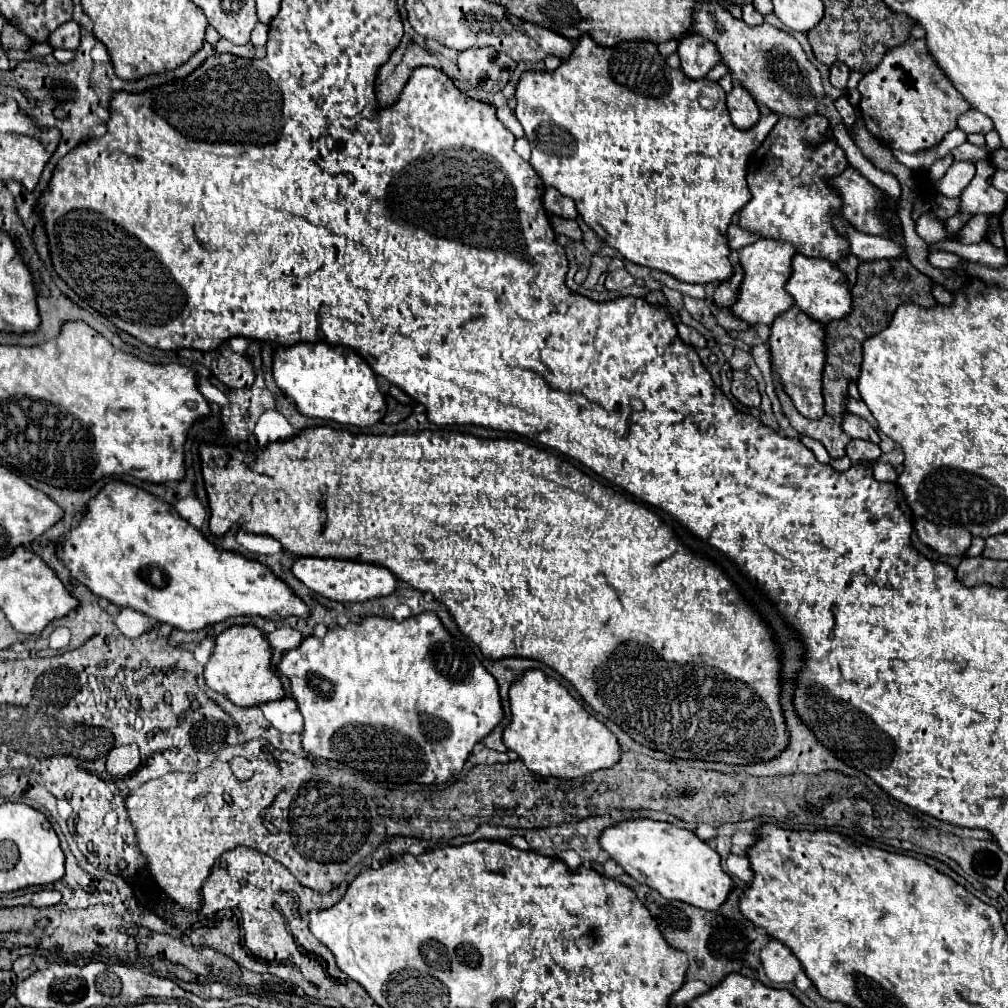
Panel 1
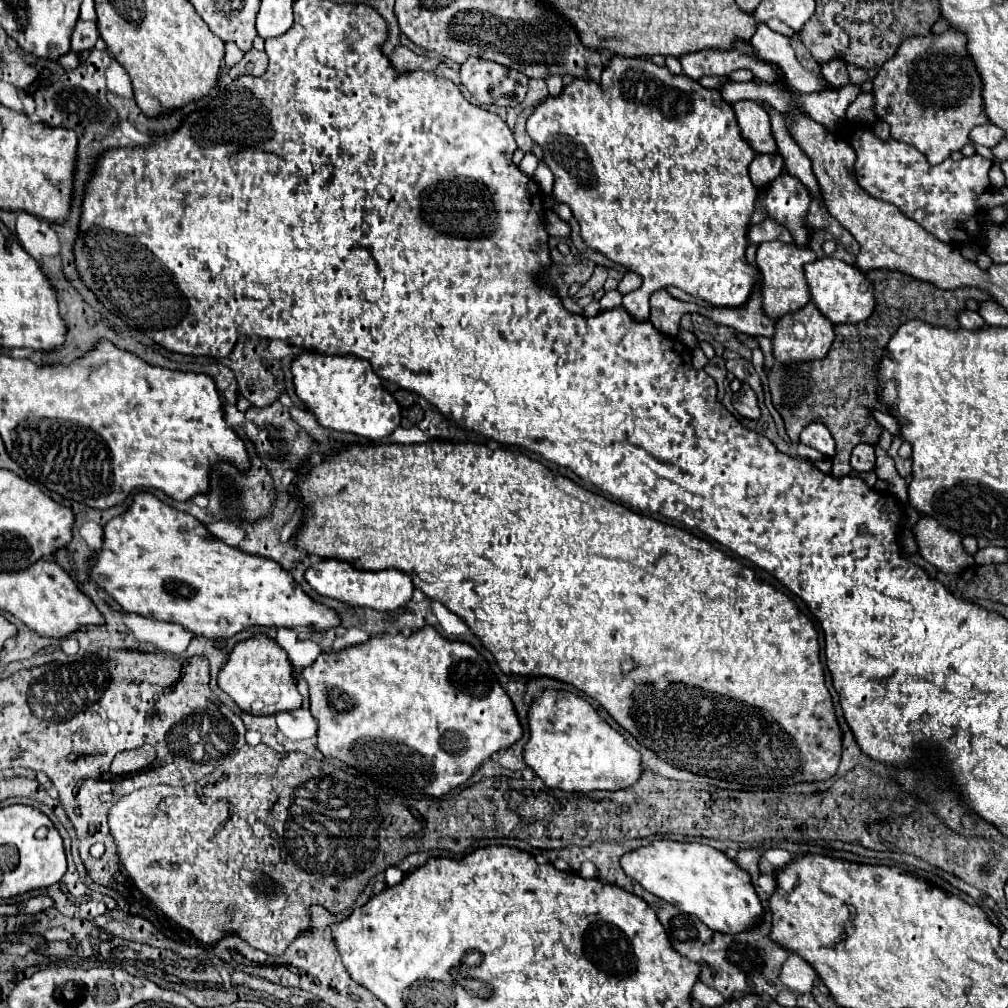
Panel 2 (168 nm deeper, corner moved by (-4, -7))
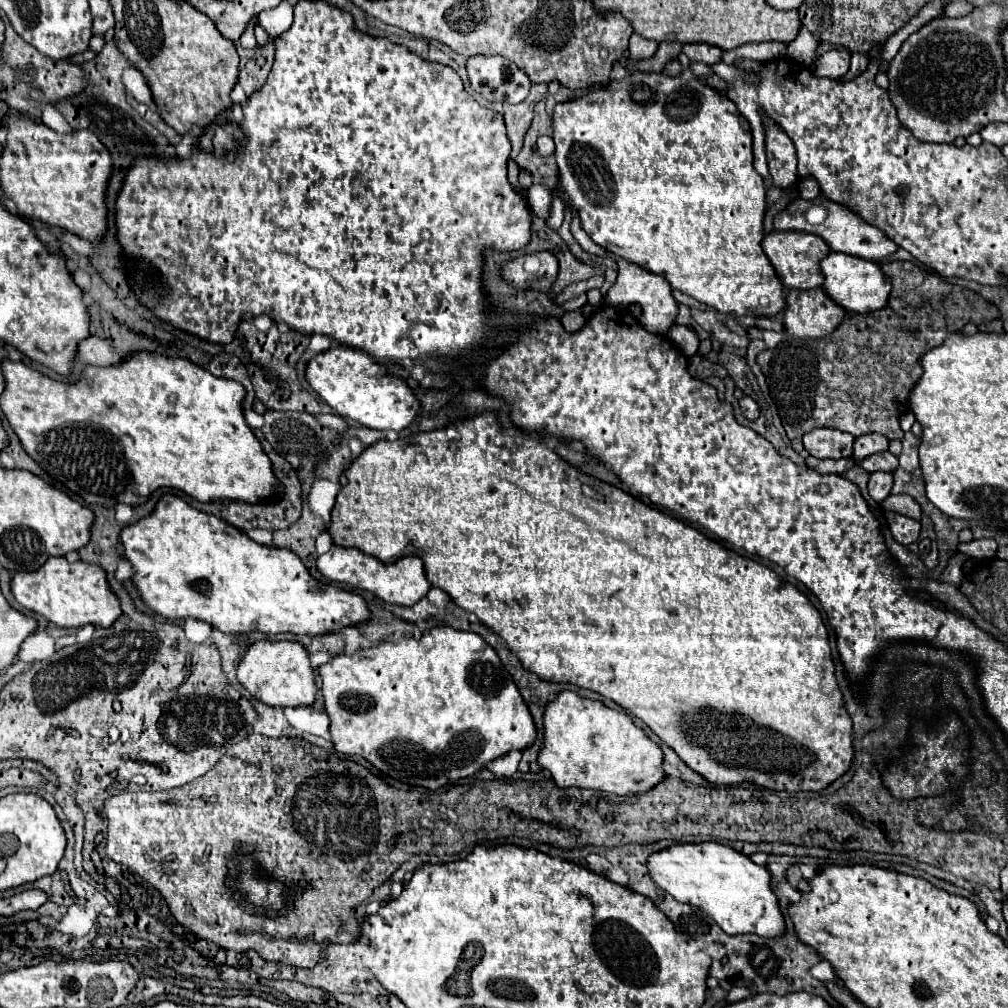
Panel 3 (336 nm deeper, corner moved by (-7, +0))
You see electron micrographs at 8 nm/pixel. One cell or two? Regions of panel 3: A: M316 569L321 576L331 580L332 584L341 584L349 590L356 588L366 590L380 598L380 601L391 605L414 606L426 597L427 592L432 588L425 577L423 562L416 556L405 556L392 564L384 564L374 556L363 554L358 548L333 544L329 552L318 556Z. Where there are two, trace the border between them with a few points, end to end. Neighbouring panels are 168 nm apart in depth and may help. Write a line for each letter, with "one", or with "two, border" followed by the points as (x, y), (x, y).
A: one

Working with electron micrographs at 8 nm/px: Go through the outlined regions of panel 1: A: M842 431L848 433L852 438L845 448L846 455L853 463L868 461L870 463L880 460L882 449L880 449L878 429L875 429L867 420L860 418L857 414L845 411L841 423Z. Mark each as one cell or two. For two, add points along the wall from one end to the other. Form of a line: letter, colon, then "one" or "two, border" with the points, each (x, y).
A: two, border (852, 439), (861, 438), (878, 444)

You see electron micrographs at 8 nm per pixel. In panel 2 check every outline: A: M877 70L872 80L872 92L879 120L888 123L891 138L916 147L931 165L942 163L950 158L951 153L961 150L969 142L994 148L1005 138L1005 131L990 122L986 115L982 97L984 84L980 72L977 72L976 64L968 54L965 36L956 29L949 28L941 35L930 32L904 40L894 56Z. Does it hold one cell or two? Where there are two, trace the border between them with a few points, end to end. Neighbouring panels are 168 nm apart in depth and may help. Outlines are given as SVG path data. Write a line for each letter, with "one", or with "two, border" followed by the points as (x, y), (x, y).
A: two, border (989, 122), (976, 126), (968, 134), (970, 141)

